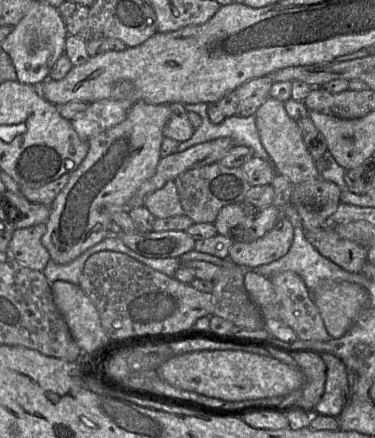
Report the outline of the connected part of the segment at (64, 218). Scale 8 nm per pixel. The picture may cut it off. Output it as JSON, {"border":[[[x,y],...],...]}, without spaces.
{"border":[[[136,101],[121,123],[99,133],[89,141],[88,153],[80,166],[70,173],[70,179],[50,205],[50,216],[41,242],[57,264],[68,264],[89,248],[109,236],[109,206],[127,207],[137,190],[152,177],[161,157],[163,130],[171,115],[170,104],[148,104]]]}

